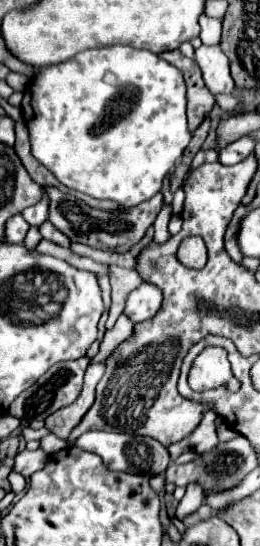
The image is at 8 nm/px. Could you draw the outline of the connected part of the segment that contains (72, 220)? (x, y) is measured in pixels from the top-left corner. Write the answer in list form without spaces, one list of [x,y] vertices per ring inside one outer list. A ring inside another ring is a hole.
[[[47,186],[47,196],[49,196],[49,222],[61,230],[71,242],[81,242],[91,248],[99,250],[111,250],[111,252],[127,252],[131,246],[135,246],[147,232],[147,228],[155,222],[155,216],[163,208],[163,196],[153,196],[153,200],[147,200],[131,210],[121,210],[121,212],[105,212],[87,206],[85,202],[77,200],[71,194],[61,192],[55,186]]]

